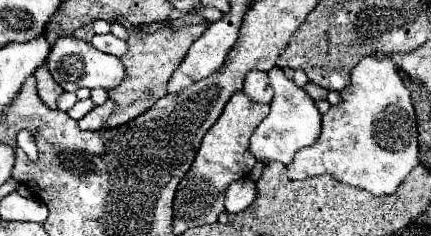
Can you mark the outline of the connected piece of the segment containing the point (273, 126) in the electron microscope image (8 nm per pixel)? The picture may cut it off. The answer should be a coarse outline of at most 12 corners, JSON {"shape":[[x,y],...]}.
{"shape":[[282,68],[268,70],[274,98],[254,130],[258,180],[266,162],[288,164],[322,132],[310,96]]}

